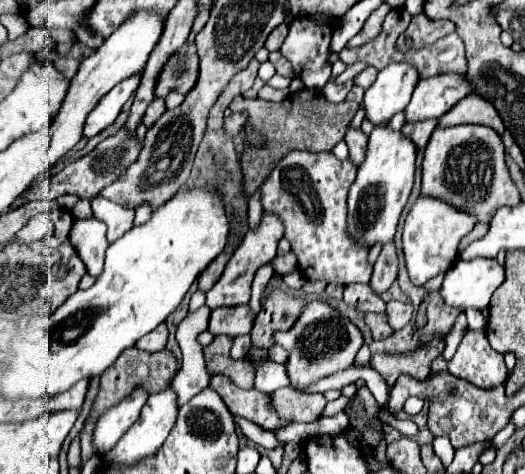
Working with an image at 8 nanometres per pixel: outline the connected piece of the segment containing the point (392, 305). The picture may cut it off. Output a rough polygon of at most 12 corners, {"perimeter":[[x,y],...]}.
{"perimeter":[[390,300],[386,318],[394,330],[404,328],[412,318],[412,306]]}

